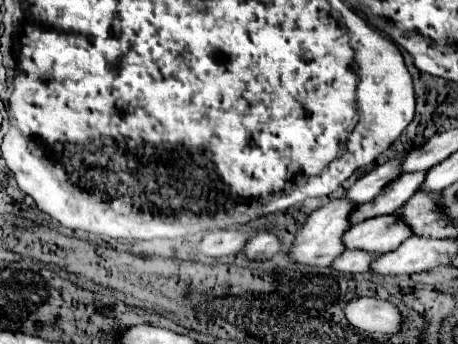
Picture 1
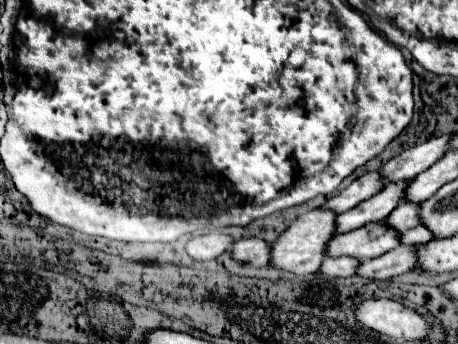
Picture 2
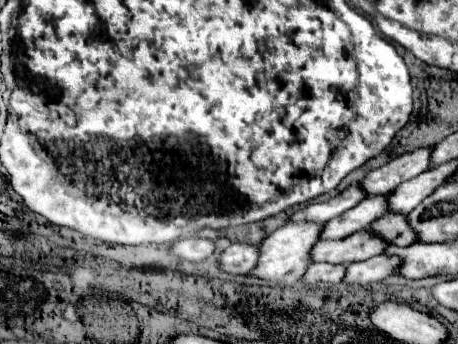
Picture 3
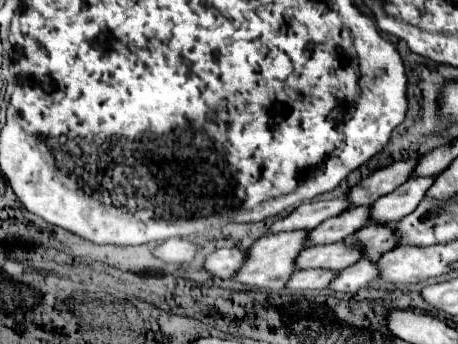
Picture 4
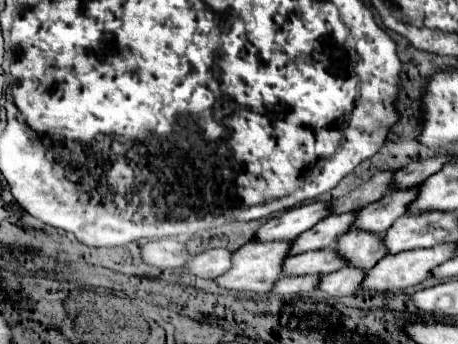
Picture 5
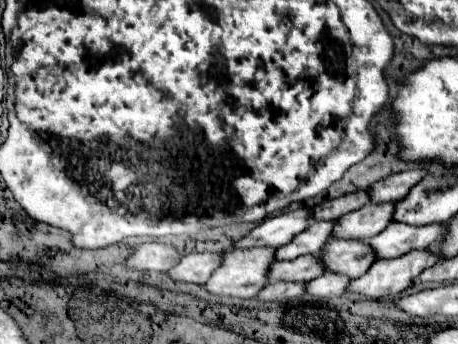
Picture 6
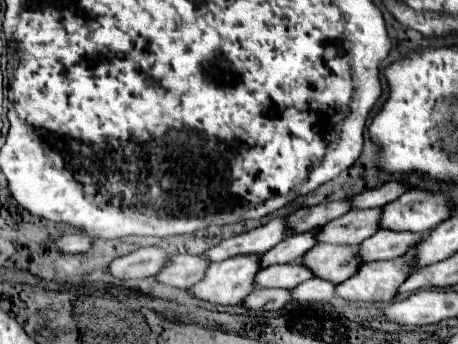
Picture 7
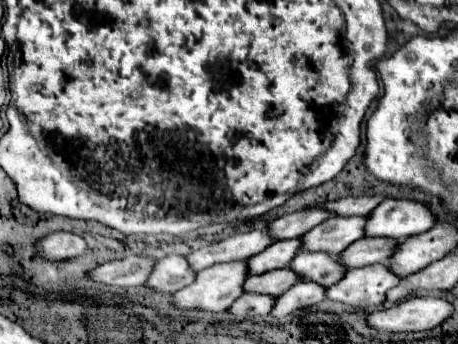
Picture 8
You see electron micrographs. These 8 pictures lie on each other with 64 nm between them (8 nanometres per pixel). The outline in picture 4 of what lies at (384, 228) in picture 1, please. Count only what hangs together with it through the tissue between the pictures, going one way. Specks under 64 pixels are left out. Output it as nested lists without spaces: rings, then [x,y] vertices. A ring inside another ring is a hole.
[[[354,238],[336,244],[322,244],[322,246],[308,246],[300,252],[296,264],[300,270],[304,268],[330,268],[330,270],[344,270],[346,266],[358,262],[364,256],[362,248],[356,244]]]

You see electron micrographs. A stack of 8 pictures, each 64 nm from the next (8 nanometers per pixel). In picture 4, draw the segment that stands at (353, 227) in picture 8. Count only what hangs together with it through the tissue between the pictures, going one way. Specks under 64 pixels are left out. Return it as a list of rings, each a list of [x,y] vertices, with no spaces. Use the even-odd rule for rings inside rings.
[[[414,176],[412,180],[406,180],[400,188],[372,204],[372,220],[380,224],[394,224],[402,220],[420,204],[434,180],[436,176]]]

